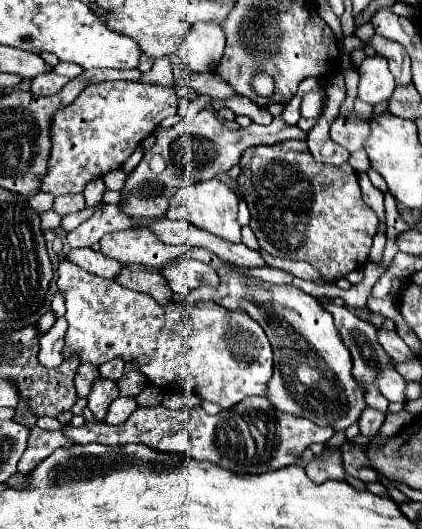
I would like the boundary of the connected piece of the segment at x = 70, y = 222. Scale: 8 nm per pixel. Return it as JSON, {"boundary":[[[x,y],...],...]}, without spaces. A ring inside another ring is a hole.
{"boundary":[[[95,207],[84,208],[81,212],[72,213],[64,216],[61,221],[61,227],[66,231],[69,232],[75,229],[78,225],[82,222],[86,221],[91,217],[91,215],[95,211]]]}

